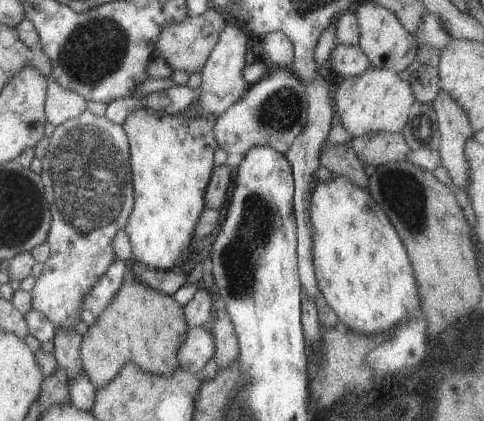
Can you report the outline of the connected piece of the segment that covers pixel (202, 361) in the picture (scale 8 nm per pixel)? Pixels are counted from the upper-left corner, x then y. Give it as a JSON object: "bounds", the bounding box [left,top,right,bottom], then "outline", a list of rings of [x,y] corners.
{"bounds":[176,326,215,374],"outline":[[[188,326],[176,358],[178,367],[190,374],[202,374],[204,366],[215,354],[214,336],[202,327]]]}

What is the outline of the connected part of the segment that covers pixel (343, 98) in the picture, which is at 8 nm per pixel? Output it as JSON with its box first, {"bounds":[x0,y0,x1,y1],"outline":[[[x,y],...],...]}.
{"bounds":[334,66,416,137],"outline":[[[371,66],[364,74],[344,78],[336,90],[334,101],[335,112],[338,112],[344,128],[350,136],[358,137],[376,132],[403,132],[416,97],[410,82],[400,78],[398,73]]]}

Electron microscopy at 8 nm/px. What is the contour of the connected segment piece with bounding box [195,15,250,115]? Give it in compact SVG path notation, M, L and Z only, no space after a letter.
M224 16L226 24L218 36L218 42L212 54L202 68L202 94L195 100L198 110L204 114L222 114L228 110L239 98L244 96L250 84L244 80L242 69L246 63L246 48L248 48L248 33L245 28L233 21L230 16Z

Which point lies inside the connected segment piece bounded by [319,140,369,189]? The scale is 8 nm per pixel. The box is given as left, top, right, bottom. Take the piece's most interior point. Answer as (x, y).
(340, 159)

